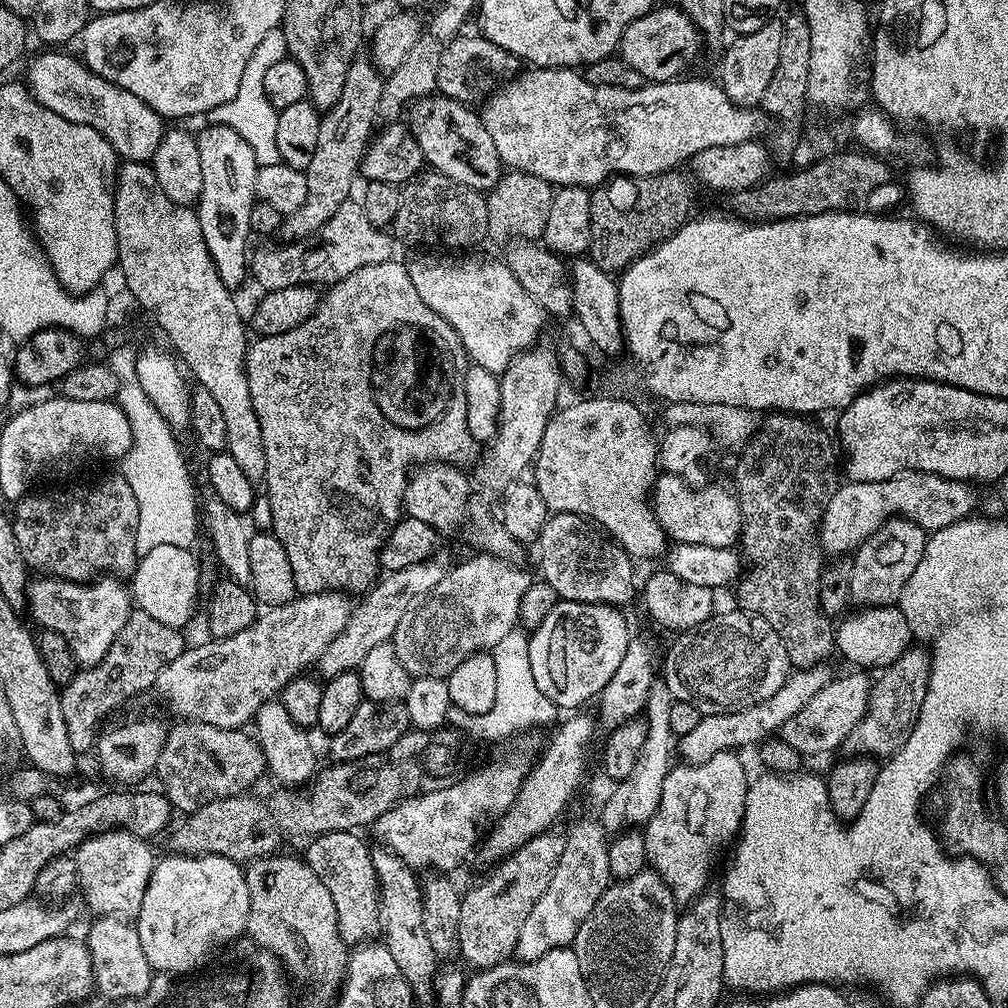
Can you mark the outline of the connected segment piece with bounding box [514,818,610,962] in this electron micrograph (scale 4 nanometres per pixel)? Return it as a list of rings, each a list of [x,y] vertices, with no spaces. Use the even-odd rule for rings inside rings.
[[[599,819],[580,820],[572,829],[567,829],[562,858],[558,858],[558,866],[554,870],[554,878],[550,878],[550,886],[546,886],[546,894],[534,902],[534,910],[526,918],[522,926],[522,934],[518,934],[516,951],[517,961],[537,960],[550,950],[569,947],[578,934],[578,926],[594,910],[598,898],[608,889],[610,873],[608,870],[608,846],[606,833],[600,827]]]

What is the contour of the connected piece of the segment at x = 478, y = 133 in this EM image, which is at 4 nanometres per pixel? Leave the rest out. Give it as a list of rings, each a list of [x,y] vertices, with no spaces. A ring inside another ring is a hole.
[[[439,94],[427,99],[424,106],[426,112],[409,111],[406,122],[419,143],[425,163],[433,171],[450,177],[460,185],[470,186],[476,191],[491,191],[503,176],[504,167],[494,140],[486,130],[483,117],[469,105]]]

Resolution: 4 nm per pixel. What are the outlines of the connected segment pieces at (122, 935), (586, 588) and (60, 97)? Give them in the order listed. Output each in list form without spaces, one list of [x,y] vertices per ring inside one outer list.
[[[104,914],[96,920],[88,930],[86,943],[93,961],[97,993],[113,1002],[139,999],[151,986],[154,969],[149,966],[143,953],[135,925],[116,914]]]
[[[574,513],[549,515],[540,531],[538,547],[539,575],[547,584],[554,586],[560,600],[615,606],[631,602],[633,557],[625,553],[615,540],[597,531],[584,517]]]
[[[44,50],[28,64],[26,87],[39,104],[54,110],[75,124],[85,124],[98,130],[109,140],[116,155],[125,161],[151,161],[166,131],[165,117],[146,106],[142,98],[106,82],[84,65],[83,59],[67,56],[64,50]]]

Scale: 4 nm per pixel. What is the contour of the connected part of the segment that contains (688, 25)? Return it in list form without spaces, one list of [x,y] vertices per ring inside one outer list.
[[[670,4],[666,8],[657,6],[626,26],[618,55],[621,60],[634,66],[634,70],[638,70],[645,81],[677,79],[683,73],[681,71],[695,60],[700,50],[698,38],[700,39],[699,29],[680,8]]]

